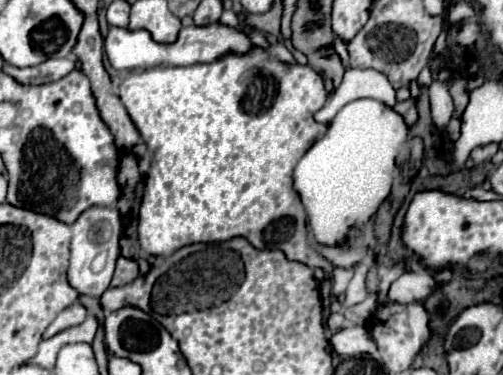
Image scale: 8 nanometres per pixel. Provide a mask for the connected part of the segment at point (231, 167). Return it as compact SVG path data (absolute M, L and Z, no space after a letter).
M253 47L253 51L249 51L249 55L225 55L215 63L197 63L197 65L189 65L189 67L155 67L155 69L145 69L141 73L133 73L125 81L121 81L119 97L121 97L129 117L133 119L143 143L147 145L147 149L151 153L150 168L143 173L145 189L141 195L141 205L139 205L139 215L137 215L137 239L139 239L139 247L143 251L165 259L185 245L215 243L215 241L229 241L233 237L245 237L255 249L281 249L289 261L299 261L309 267L321 267L325 273L333 271L331 263L325 261L323 257L319 257L307 245L307 215L305 215L299 195L293 189L293 179L291 179L291 173L293 173L297 161L327 131L327 127L323 123L317 123L313 119L313 113L319 111L327 99L323 79L319 77L319 73L313 67L279 63L273 57L269 57L267 51Z

